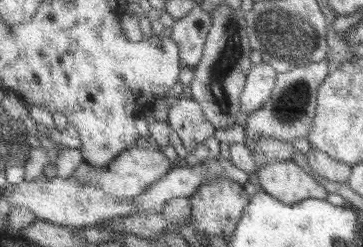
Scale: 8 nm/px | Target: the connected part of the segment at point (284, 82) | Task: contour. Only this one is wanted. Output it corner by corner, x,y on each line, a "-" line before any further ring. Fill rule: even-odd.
324,59
320,62
310,63
303,67
294,67
287,72
278,73
277,86
273,96
263,105
263,108
252,112
247,117
247,139
244,145
250,151
263,136
292,143
295,138
303,138
311,130
311,120
315,118
317,106
317,90
324,78
332,71
329,63

